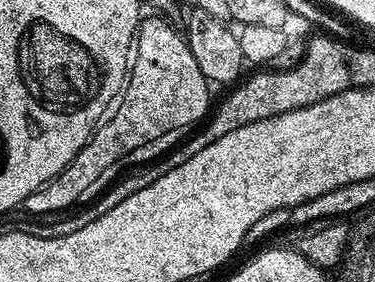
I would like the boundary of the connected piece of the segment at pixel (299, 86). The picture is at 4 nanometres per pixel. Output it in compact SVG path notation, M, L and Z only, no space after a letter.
M313 35L307 41L303 59L296 67L280 71L260 70L256 72L257 76L237 83L229 91L233 92L217 108L215 105L214 111L207 117L203 127L199 129L201 132L197 136L190 137L181 148L174 149L165 160L160 160L157 164L152 164L149 168L144 168L141 172L136 172L133 176L118 181L105 196L98 197L93 204L85 203L84 210L74 216L65 215L52 219L24 218L28 220L18 224L19 231L29 232L38 238L62 238L63 235L74 234L75 231L82 230L87 223L102 218L109 210L114 210L114 206L118 206L123 199L130 198L130 194L137 193L145 186L150 186L155 179L162 178L167 171L186 162L186 158L194 158L194 154L198 154L198 150L202 150L202 146L210 146L210 142L222 138L222 134L230 134L230 130L238 130L238 126L250 126L250 122L258 122L262 118L274 117L280 113L300 109L302 106L313 105L314 102L343 92L351 83L347 62L344 58L345 49L326 36L315 36Z

